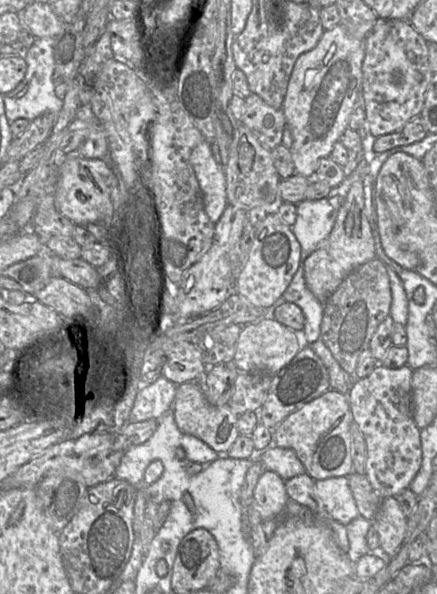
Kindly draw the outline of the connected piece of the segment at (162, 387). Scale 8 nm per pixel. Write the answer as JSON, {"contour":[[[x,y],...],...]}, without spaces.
{"contour":[[[160,376],[152,384],[141,387],[132,407],[129,423],[158,420],[173,406],[177,386]]]}

